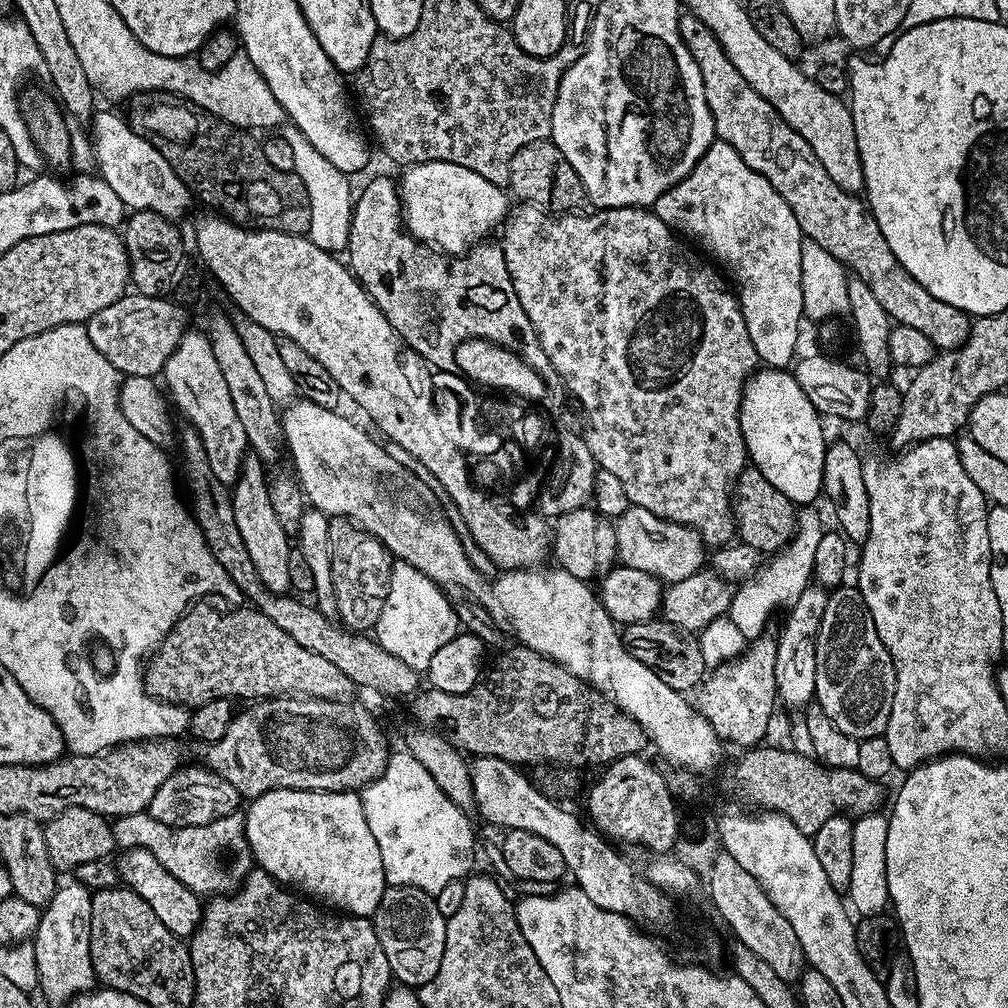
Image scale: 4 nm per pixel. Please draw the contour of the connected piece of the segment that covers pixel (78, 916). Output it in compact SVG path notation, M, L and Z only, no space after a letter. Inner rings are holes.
M72 878L69 884L61 883L57 887L54 898L41 911L36 934L30 943L38 966L38 992L52 1004L67 1005L69 1000L87 993L97 983L90 958L91 905L92 893Z

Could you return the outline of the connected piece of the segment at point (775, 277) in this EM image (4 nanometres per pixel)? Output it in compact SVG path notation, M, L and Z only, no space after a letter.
M717 138L712 141L706 154L698 158L694 170L690 170L682 182L666 190L666 194L656 200L654 211L668 228L681 237L689 241L701 240L705 248L703 251L713 261L721 260L732 271L731 283L738 293L740 309L746 318L746 330L750 330L750 342L754 342L757 361L769 368L787 369L797 355L800 320L805 319L802 306L802 242L805 237L798 226L798 218L794 218L794 210L786 206L782 194L778 194L778 190L774 190L774 186L770 186L762 174L750 170L734 146Z

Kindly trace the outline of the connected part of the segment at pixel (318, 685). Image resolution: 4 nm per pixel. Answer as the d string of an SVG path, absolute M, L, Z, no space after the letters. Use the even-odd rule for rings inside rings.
M200 602L189 608L184 613L183 618L172 627L170 634L161 642L159 648L152 653L144 669L144 689L155 700L163 700L166 704L178 704L189 710L202 706L211 700L235 701L237 699L236 696L241 696L242 699L248 700L244 702L255 702L289 694L313 696L323 700L352 700L354 696L352 694L352 691L354 691L352 680L346 678L346 674L342 674L342 670L338 670L338 666L332 665L327 658L321 658L319 654L314 654L310 650L305 650L303 646L298 646L298 642L294 642L294 638L290 638L290 634L286 634L286 630L282 630L282 626L274 626L274 622L270 622L270 618L266 618L266 614L257 612L251 606L240 608L237 612L219 612L218 609L211 608L208 602Z

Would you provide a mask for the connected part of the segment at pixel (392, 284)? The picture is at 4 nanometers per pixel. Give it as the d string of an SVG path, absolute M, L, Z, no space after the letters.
M376 176L355 197L346 263L401 340L417 357L424 359L425 356L432 364L451 365L456 358L456 347L467 340L495 340L505 346L515 345L515 340L521 340L526 347L539 349L534 326L530 318L526 318L518 294L514 294L514 282L510 282L506 270L503 247L492 243L481 242L455 258L421 244L402 227L402 201L397 181L388 176Z

